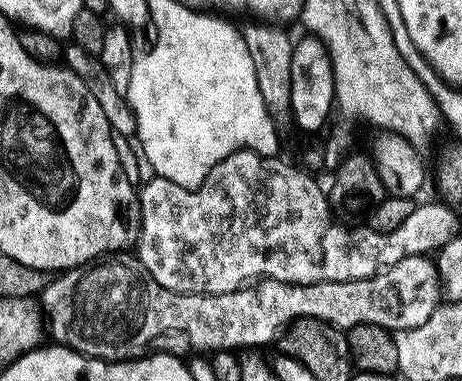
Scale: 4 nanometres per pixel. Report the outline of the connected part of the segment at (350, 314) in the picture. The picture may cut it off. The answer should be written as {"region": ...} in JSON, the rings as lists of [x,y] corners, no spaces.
{"region":[[[413,255],[410,259],[399,261],[393,267],[382,269],[369,279],[359,281],[335,281],[334,283],[280,283],[274,279],[260,280],[256,285],[246,285],[239,291],[222,295],[184,295],[171,289],[163,289],[140,266],[132,262],[124,263],[121,257],[105,257],[100,261],[86,263],[81,275],[74,281],[73,287],[66,291],[57,291],[49,299],[49,315],[53,324],[49,331],[53,334],[52,342],[64,345],[90,359],[139,359],[155,355],[155,341],[163,335],[189,329],[193,333],[197,353],[212,353],[237,347],[261,347],[264,343],[280,340],[298,321],[317,320],[338,329],[348,329],[355,325],[370,323],[388,327],[390,331],[410,331],[429,322],[434,314],[430,296],[423,293],[421,279],[429,275],[423,255]]]}

